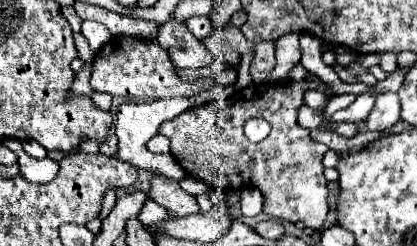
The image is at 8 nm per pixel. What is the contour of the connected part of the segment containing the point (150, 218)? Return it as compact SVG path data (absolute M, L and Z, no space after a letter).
M151 198L145 202L145 206L139 214L139 222L143 222L143 224L155 224L155 222L161 222L161 220L167 220L167 218L169 218L167 210Z

